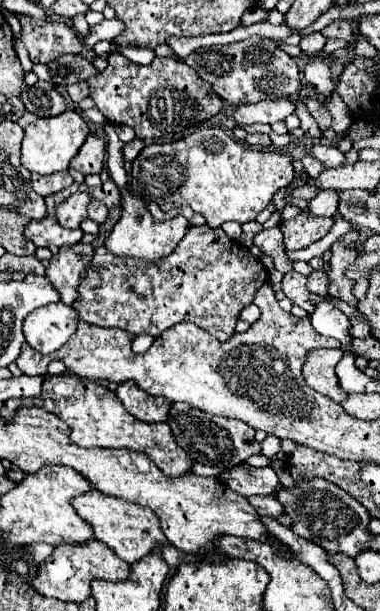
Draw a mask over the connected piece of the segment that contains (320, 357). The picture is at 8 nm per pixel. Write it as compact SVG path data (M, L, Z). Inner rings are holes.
M313 350L303 366L305 382L315 392L329 396L337 404L349 396L339 388L339 380L335 376L335 364L339 358L343 358L343 350Z

